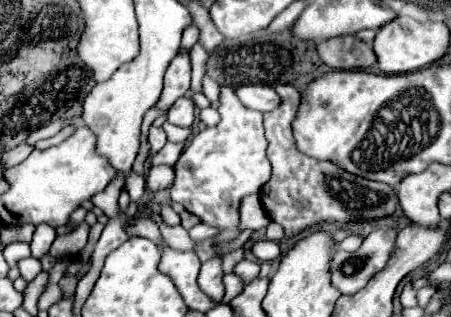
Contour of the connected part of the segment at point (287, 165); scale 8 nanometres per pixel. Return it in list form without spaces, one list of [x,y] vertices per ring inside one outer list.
[[[279,86],[277,94],[281,96],[281,104],[275,110],[263,114],[265,138],[269,142],[267,158],[273,166],[273,176],[261,190],[261,200],[269,218],[279,222],[287,236],[295,236],[303,228],[309,228],[321,220],[347,222],[391,216],[397,206],[395,190],[391,186],[353,176],[331,162],[311,160],[297,152],[295,140],[291,136],[291,120],[297,112],[299,90],[293,86]]]

